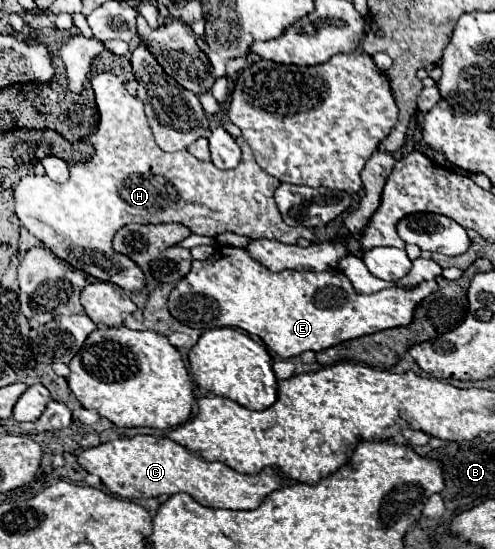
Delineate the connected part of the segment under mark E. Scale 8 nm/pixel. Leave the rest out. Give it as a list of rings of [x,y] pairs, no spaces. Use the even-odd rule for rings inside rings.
[[[217,246],[217,252],[209,260],[193,260],[191,272],[177,282],[169,296],[169,312],[189,328],[241,328],[259,336],[279,358],[293,358],[307,350],[321,352],[345,340],[407,326],[413,318],[415,306],[435,290],[437,282],[431,280],[417,286],[391,286],[361,296],[339,270],[283,270],[273,274],[259,262],[251,260],[245,248]]]

